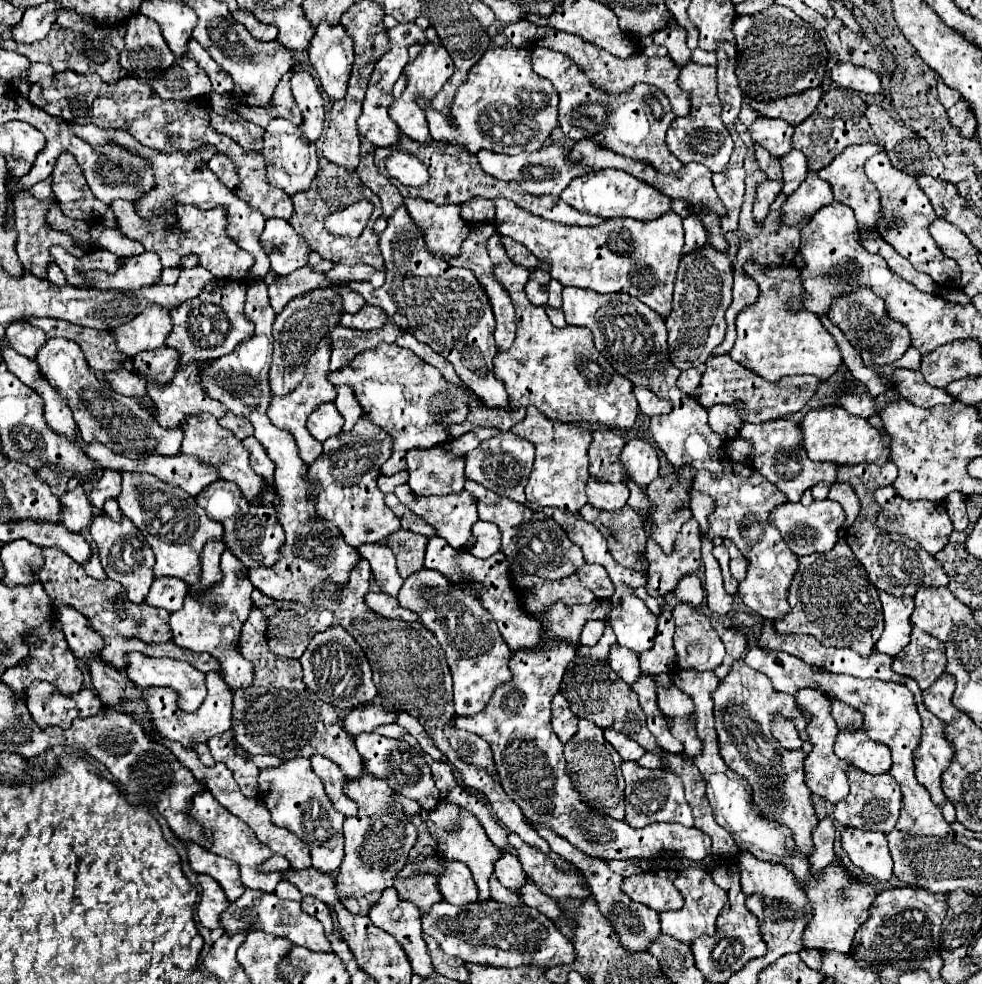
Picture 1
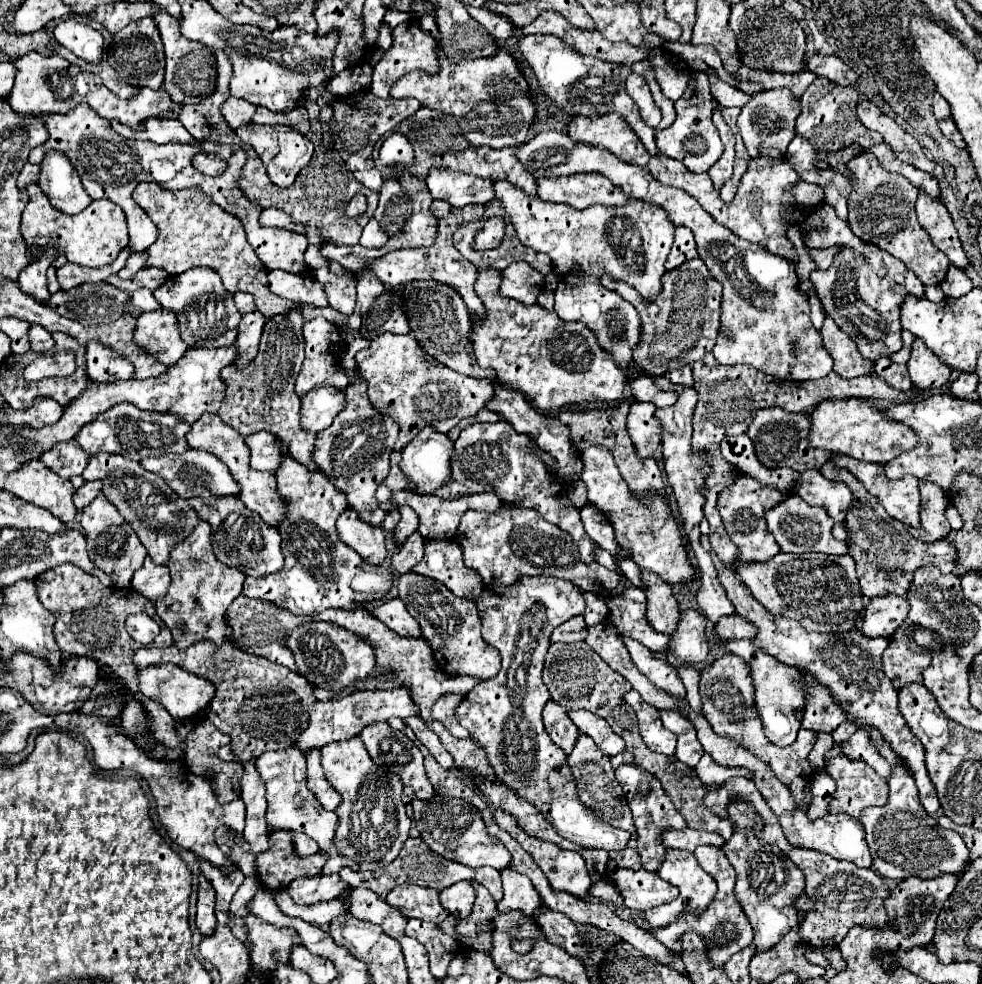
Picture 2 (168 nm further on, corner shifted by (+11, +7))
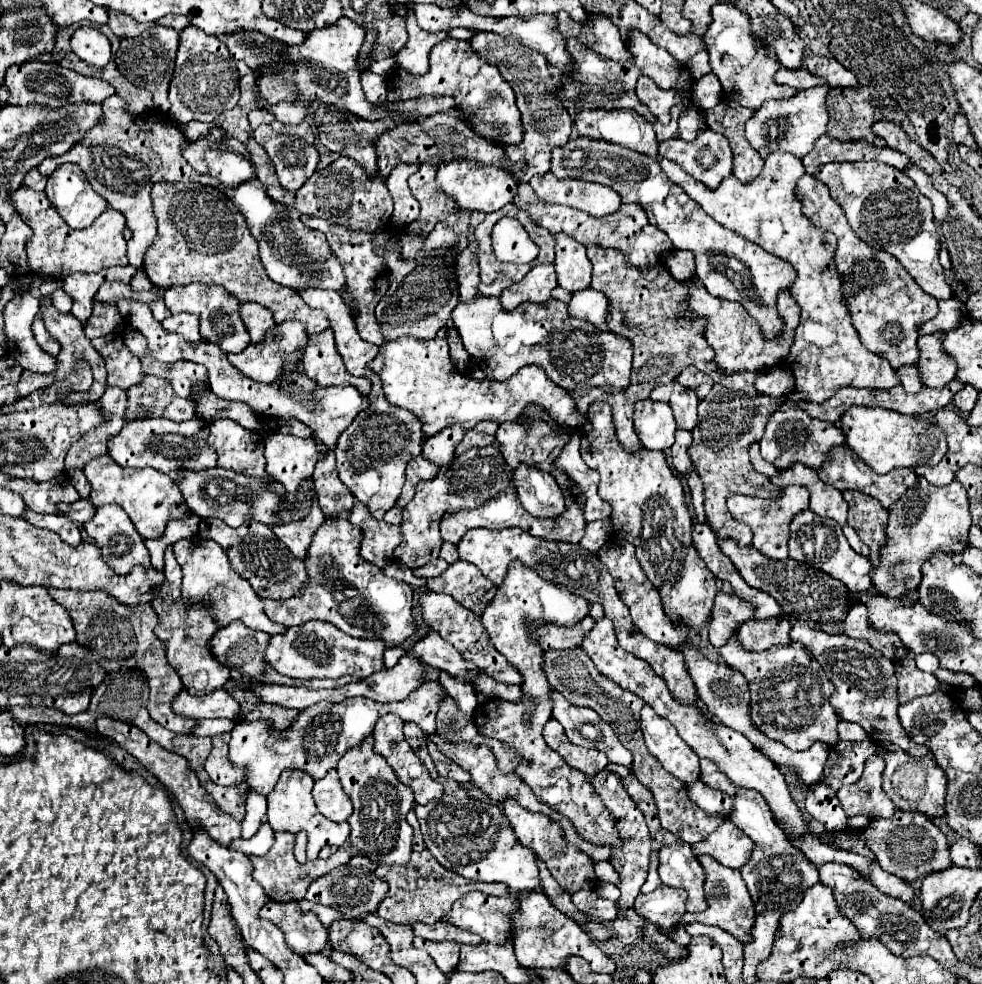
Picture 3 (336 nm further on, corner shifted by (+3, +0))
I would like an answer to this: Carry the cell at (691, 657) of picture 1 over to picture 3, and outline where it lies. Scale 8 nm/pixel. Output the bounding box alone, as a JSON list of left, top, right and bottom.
[708,591,752,647]

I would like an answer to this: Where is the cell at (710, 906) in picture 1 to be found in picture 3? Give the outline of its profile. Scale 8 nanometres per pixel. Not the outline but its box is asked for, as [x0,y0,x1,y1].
[660,841,706,913]

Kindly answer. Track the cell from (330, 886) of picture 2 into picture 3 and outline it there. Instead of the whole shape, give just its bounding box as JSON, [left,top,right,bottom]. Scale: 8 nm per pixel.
[306,865,388,919]

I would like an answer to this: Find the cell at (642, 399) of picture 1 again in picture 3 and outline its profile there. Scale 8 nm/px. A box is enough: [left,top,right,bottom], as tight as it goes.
[650,381,700,429]

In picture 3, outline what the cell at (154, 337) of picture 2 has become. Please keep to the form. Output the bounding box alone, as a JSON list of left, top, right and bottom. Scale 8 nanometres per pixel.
[162,313,200,345]

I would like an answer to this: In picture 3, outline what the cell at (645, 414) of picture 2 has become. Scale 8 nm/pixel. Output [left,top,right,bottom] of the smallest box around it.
[634,401,676,451]

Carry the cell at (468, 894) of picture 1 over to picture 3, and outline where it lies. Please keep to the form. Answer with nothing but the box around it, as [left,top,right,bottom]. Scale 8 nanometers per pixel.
[444,891,518,943]

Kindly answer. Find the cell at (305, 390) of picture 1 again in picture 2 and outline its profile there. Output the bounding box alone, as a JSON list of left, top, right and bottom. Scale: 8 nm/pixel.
[296,318,350,394]

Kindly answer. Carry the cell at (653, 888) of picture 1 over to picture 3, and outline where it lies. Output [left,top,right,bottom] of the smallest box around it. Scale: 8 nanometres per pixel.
[636,885,686,933]

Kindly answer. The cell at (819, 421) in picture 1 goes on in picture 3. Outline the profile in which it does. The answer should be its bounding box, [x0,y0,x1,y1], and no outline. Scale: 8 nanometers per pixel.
[840,407,948,473]

